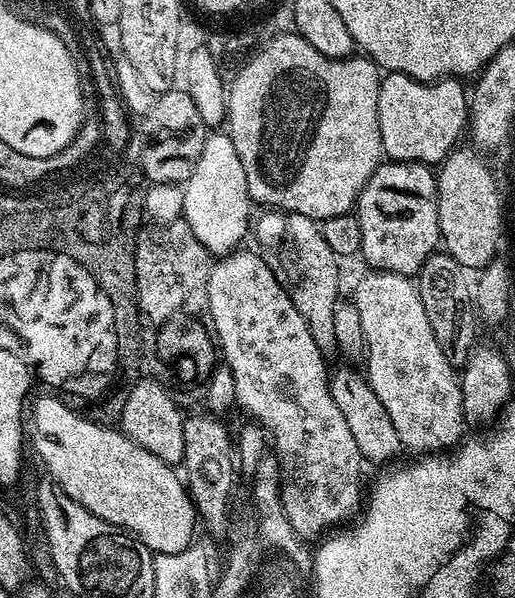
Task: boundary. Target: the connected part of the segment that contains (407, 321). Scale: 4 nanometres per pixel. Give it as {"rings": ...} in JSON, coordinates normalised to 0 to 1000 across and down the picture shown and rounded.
{"rings":[[[718,452],[713,457],[695,470],[682,502],[699,522],[711,584],[709,627],[718,645],[732,667],[746,676],[771,719],[777,742],[788,753],[794,749],[808,756],[804,759],[833,761],[882,749],[897,736],[903,719],[891,630],[845,565],[812,478],[800,465],[775,457],[744,452]]]}

